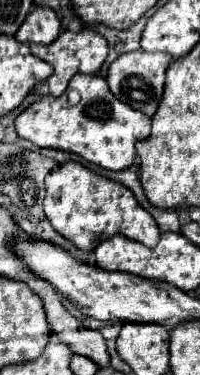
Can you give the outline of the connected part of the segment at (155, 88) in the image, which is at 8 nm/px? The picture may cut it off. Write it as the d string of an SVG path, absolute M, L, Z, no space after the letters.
M146 51L124 53L110 65L110 71L106 77L108 87L114 93L114 97L128 103L132 109L138 109L138 111L146 113L148 117L152 117L162 101L164 73L172 61L174 61L174 57L168 53L146 53Z

